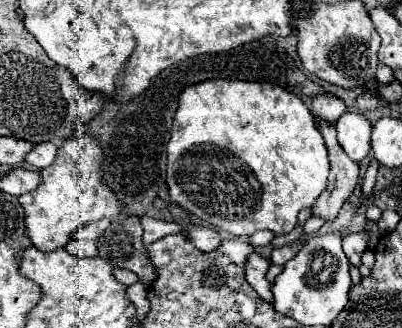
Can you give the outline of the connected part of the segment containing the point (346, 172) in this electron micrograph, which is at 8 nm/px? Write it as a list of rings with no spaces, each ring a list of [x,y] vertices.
[[[320,122],[320,132],[324,136],[328,156],[330,156],[330,178],[328,178],[326,192],[322,192],[322,196],[312,206],[312,216],[324,218],[328,224],[332,224],[342,204],[358,184],[358,164],[350,160],[348,154],[338,144],[334,126],[330,124],[326,126],[326,122]]]

